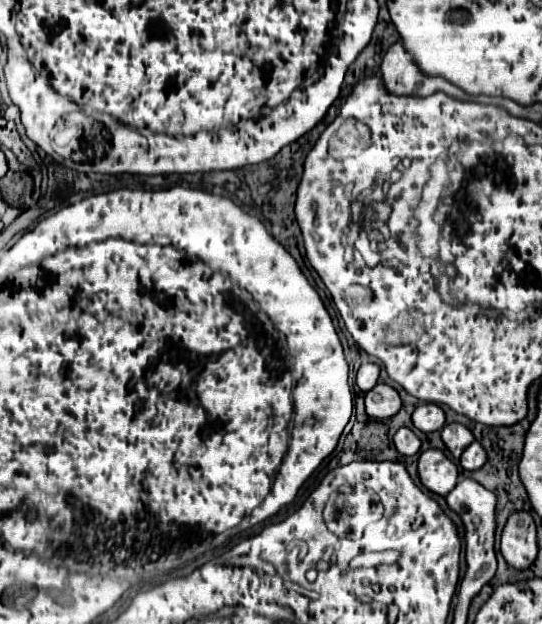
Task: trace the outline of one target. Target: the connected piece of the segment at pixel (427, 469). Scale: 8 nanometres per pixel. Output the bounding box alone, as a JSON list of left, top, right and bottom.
[418,448,458,496]

